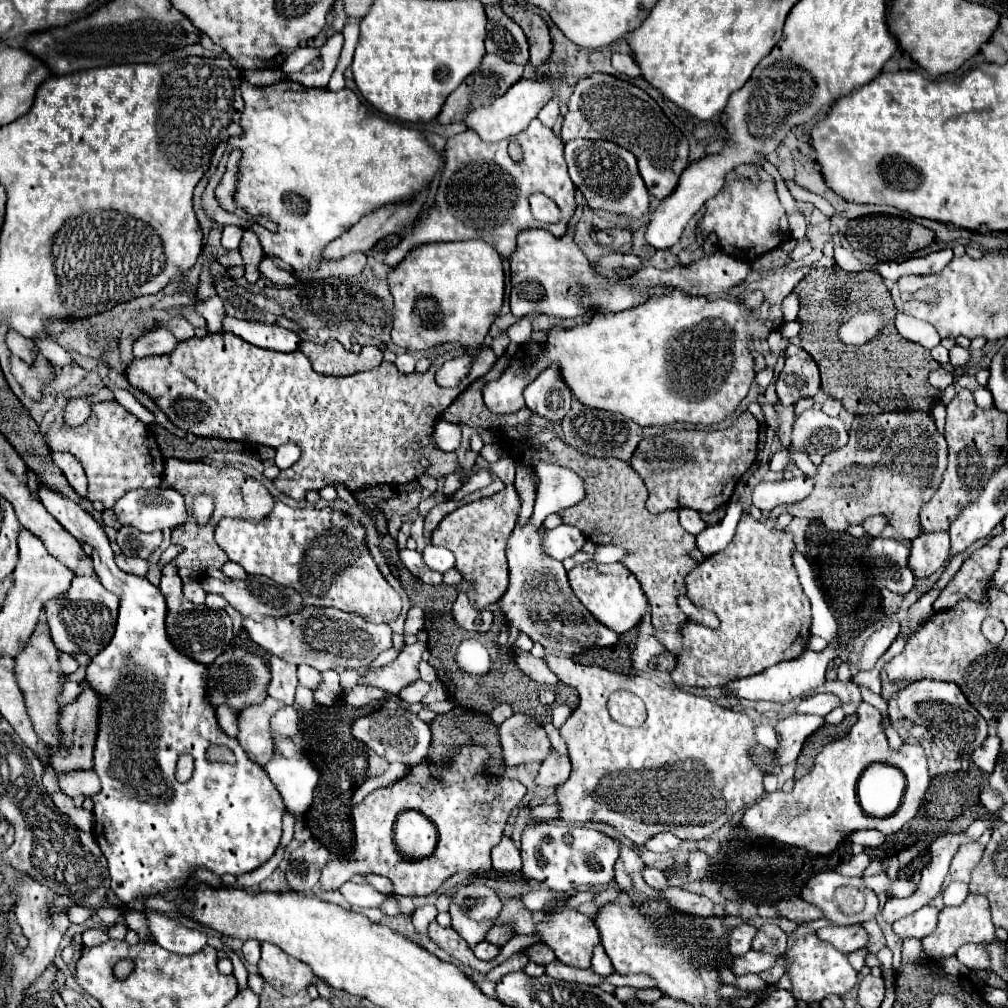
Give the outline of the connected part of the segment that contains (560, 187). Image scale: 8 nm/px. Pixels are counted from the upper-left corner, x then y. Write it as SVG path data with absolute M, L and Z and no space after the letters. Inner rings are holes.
M534 119L520 135L514 137L520 143L526 157L522 161L512 161L508 155L508 141L486 143L478 137L474 129L466 129L460 135L454 135L446 143L446 169L440 175L440 187L434 199L434 205L422 213L402 237L397 248L390 249L384 259L389 267L396 266L413 247L436 241L462 241L462 239L480 239L490 243L502 257L508 257L516 249L516 235L524 229L542 227L552 235L562 237L566 233L568 221L576 211L574 183L568 177L564 161L564 143L554 135L550 127L544 127ZM446 191L446 205L444 205ZM532 193L544 193L556 201L564 213L562 221L550 225L540 223L530 215L528 197ZM464 215L464 221L462 221Z

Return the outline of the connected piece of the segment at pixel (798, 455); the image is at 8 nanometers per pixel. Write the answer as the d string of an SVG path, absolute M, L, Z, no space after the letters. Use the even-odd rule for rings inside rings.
M791 445L787 447L793 460L798 468L807 476L815 476L817 474L817 467L809 460L804 452L796 451Z

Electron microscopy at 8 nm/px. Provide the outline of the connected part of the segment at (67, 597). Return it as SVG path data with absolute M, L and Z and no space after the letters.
M74 577L68 593L50 599L46 605L48 625L56 647L62 653L88 653L90 657L98 655L112 639L118 615L118 597L110 593L98 577Z

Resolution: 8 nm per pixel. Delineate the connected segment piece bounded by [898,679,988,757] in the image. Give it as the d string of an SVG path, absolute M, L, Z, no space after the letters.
M920 679L910 683L898 695L898 709L904 719L912 719L916 725L924 725L930 731L940 731L940 741L948 749L958 751L962 757L972 755L972 751L978 749L988 735L986 719L970 705L960 687L952 681Z

